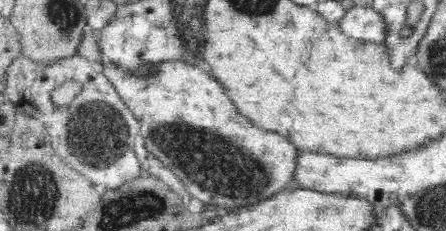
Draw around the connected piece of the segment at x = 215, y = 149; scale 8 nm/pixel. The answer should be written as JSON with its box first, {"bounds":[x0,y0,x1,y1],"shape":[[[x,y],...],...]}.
{"bounds":[103,60,302,209],"shape":[[[103,60],[103,73],[115,84],[119,96],[139,121],[140,137],[147,150],[183,181],[193,199],[200,199],[213,208],[214,205],[229,205],[236,209],[265,201],[294,186],[302,151],[287,137],[255,126],[244,117],[222,82],[211,74],[211,67],[202,63],[167,61],[159,65],[154,76],[137,77],[121,71],[112,62]]]}

